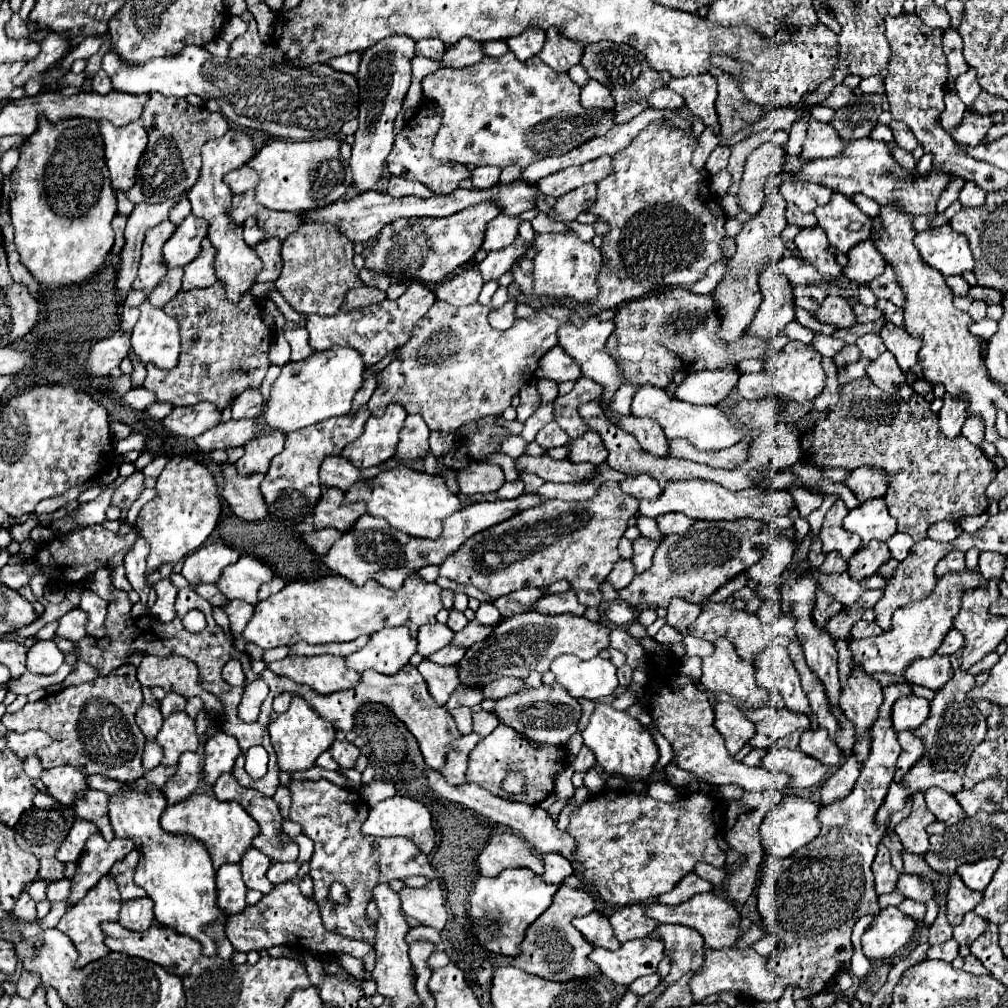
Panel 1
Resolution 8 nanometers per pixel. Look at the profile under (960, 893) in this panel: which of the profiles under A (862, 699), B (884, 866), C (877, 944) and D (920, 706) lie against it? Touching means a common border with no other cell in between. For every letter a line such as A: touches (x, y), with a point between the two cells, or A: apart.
A: apart
B: apart
C: apart
D: apart

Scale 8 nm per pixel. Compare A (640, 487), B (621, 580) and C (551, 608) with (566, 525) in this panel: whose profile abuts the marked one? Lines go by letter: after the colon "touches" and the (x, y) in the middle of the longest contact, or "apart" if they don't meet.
A: touches (625, 493)
B: touches (613, 567)
C: touches (578, 598)

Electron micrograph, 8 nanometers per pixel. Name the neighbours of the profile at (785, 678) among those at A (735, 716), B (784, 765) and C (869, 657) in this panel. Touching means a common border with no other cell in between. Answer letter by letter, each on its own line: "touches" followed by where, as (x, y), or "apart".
A: apart
B: apart
C: apart

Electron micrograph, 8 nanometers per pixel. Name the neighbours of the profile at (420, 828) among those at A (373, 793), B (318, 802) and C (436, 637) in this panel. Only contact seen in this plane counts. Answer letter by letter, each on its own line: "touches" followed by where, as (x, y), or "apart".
A: touches (383, 800)
B: touches (390, 836)
C: apart

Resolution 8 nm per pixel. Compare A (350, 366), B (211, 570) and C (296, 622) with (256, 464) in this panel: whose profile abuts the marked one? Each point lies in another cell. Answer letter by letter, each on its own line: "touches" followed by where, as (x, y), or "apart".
A: touches (270, 426)
B: apart
C: apart

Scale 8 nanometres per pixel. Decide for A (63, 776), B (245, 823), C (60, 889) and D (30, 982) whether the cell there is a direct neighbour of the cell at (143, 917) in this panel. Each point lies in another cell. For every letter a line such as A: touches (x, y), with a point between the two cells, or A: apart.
A: apart
B: apart
C: apart
D: apart

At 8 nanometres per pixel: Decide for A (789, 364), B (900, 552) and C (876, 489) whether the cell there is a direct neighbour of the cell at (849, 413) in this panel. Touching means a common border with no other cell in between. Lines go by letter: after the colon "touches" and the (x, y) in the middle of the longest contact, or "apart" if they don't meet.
A: touches (825, 379)
B: touches (907, 535)
C: touches (878, 467)

